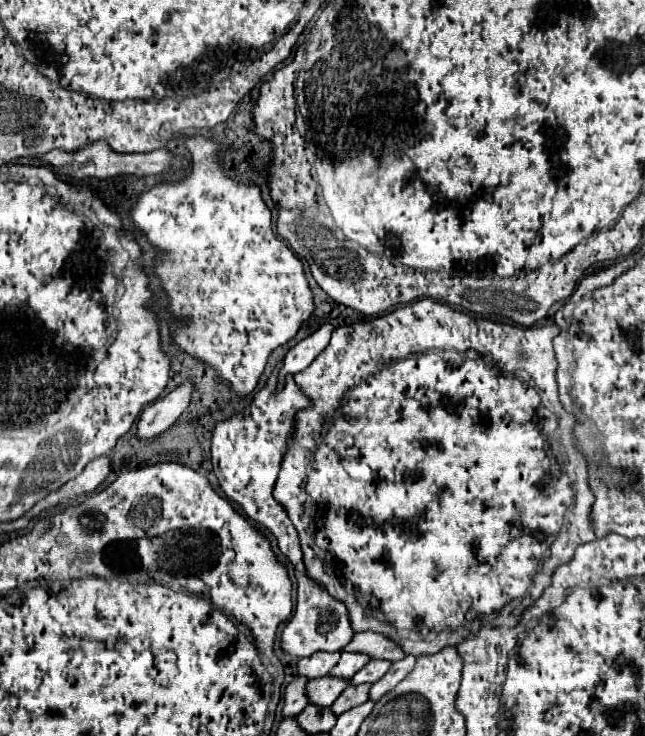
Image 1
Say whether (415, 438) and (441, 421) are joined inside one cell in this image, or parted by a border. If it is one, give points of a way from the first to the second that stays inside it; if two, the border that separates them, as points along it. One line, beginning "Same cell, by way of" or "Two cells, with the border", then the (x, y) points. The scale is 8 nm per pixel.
Same cell, by way of (435, 430)

